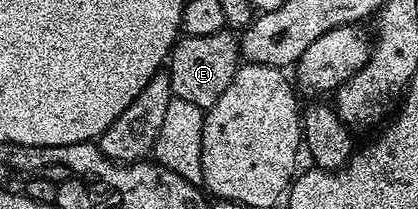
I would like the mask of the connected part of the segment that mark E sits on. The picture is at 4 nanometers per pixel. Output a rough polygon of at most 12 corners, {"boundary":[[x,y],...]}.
{"boundary":[[232,31],[182,35],[169,54],[172,95],[208,110],[239,67]]}

